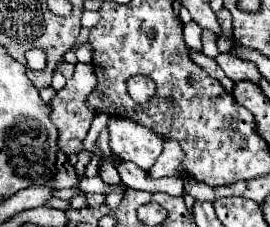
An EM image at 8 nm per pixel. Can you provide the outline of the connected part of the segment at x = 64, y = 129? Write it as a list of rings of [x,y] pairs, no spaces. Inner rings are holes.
[[[78,62],[76,64],[76,70],[74,70],[74,76],[66,82],[66,86],[60,92],[56,92],[56,96],[50,102],[50,108],[52,108],[50,120],[58,128],[58,148],[68,158],[72,154],[80,154],[80,150],[82,150],[82,146],[80,146],[82,144],[82,138],[86,136],[86,132],[90,130],[90,124],[94,120],[94,112],[90,112],[90,108],[86,108],[86,104],[84,104],[84,100],[94,90],[94,86],[96,86],[96,76],[94,76],[92,64]]]

